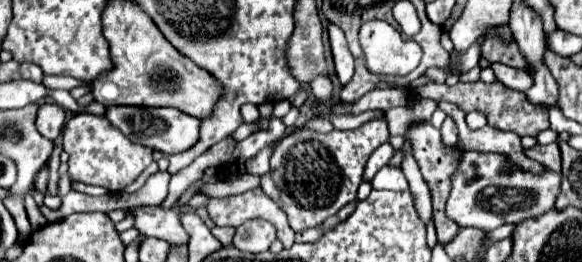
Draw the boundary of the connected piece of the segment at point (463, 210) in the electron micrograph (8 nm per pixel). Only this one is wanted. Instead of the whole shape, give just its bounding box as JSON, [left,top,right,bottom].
[447,151,561,231]

